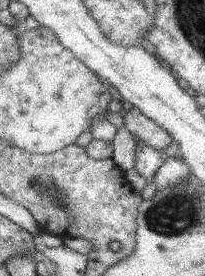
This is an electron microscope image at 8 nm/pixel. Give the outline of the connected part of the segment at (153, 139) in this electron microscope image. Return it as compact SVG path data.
M133 107L124 114L124 124L138 139L148 146L163 151L172 144L173 136L160 124L148 118L139 108Z

